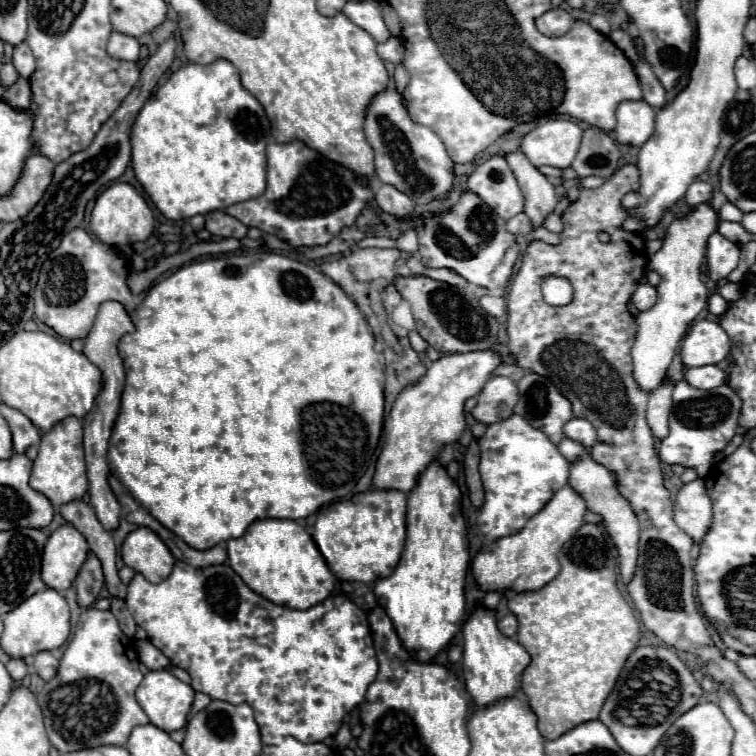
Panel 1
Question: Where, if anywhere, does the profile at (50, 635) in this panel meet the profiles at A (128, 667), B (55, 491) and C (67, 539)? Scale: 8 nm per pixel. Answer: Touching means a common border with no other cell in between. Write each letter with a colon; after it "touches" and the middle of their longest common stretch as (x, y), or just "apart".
A: touches (68, 639)
B: apart
C: touches (54, 589)

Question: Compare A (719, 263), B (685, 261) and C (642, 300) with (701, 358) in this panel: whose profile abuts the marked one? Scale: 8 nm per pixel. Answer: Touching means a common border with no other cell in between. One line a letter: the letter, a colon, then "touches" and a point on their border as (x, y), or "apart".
A: apart
B: touches (686, 333)
C: apart

